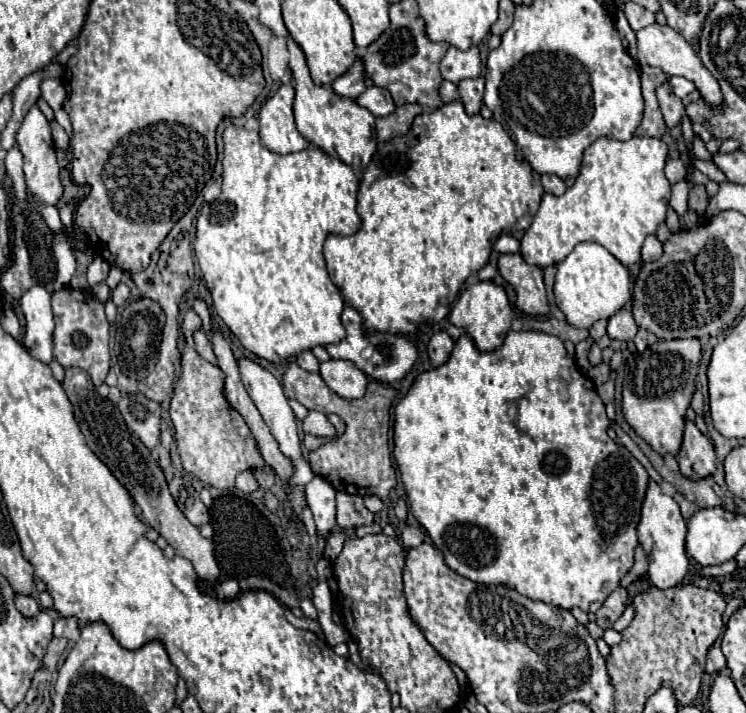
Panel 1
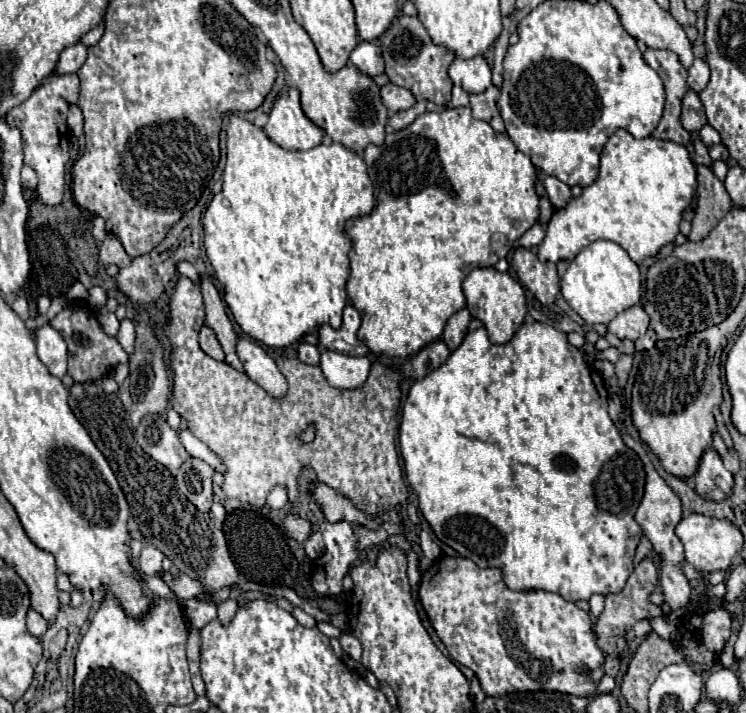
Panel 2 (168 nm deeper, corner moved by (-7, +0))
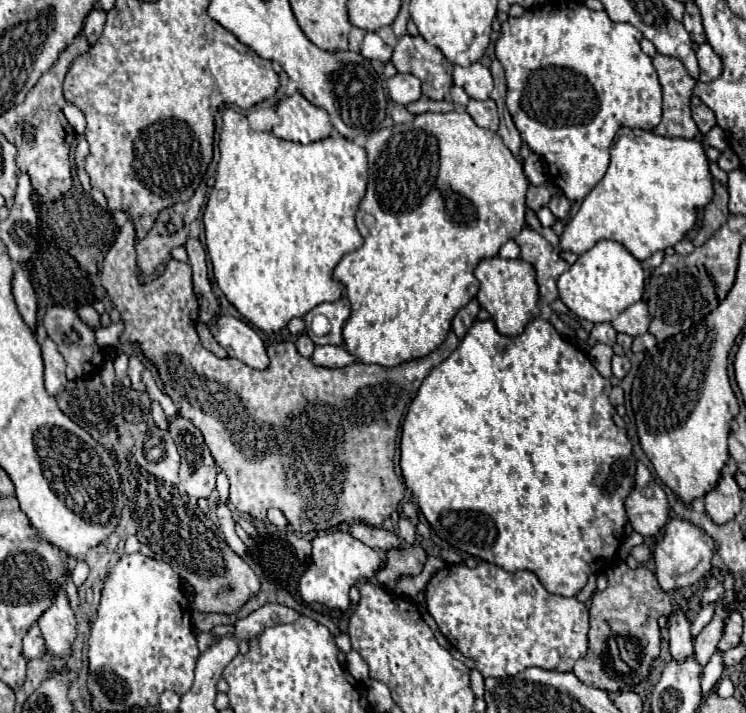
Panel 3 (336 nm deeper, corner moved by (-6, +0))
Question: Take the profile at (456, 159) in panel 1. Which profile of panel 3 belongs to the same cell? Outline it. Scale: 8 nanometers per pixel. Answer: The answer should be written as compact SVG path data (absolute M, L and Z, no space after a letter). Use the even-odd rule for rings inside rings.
M453 110L453 112L447 112L447 114L427 112L427 114L415 116L415 120L411 120L411 122L381 128L381 130L377 130L369 136L369 140L365 144L365 150L369 154L369 184L367 184L367 194L361 200L361 204L357 208L357 214L355 214L357 228L359 228L365 242L359 250L355 250L351 254L345 254L341 258L341 262L333 270L333 278L343 284L345 296L351 304L351 314L347 318L347 324L343 324L343 346L345 346L345 350L349 354L353 354L357 358L357 362L361 362L361 364L379 364L383 368L395 368L395 366L407 362L407 360L415 360L415 358L423 358L423 356L431 354L447 338L455 312L459 312L459 308L467 306L469 300L473 300L477 290L479 290L479 280L473 274L475 266L483 258L497 256L499 248L507 240L515 238L521 232L521 228L525 224L525 210L527 210L525 192L527 192L529 182L527 182L527 176L523 174L523 166L515 160L511 150L503 144L501 136L497 132L479 128L465 110Z

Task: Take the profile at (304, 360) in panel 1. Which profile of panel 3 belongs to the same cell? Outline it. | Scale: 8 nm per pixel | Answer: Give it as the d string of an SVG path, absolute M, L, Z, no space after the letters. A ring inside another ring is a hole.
M301 334L301 336L297 338L297 350L299 350L301 356L309 358L309 356L313 354L313 348L315 348L315 344L311 342L311 338L309 338L307 334Z

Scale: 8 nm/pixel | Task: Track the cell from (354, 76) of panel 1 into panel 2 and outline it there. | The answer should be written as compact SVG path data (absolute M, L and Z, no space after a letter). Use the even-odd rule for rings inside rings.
M360 42L360 46L356 46L350 54L350 64L372 78L384 72L384 60L376 42Z

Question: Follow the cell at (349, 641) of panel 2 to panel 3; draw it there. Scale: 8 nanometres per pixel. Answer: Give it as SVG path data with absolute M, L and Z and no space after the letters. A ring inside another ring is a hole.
M351 650L347 654L347 668L349 668L351 676L355 676L355 680L359 680L359 682L367 682L369 680L369 668L367 668L365 660L359 656L359 652Z

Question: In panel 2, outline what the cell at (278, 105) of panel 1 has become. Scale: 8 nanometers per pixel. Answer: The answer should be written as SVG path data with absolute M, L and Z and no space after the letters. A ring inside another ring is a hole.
M286 88L278 96L264 130L272 142L286 150L310 150L318 146L324 136L324 132L302 112L296 88Z

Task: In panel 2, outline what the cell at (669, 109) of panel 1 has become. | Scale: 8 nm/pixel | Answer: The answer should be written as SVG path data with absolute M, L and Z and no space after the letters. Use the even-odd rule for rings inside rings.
M688 92L682 100L682 116L680 116L682 126L688 132L698 132L704 124L706 124L706 114L704 114L704 106L698 98L696 92Z

